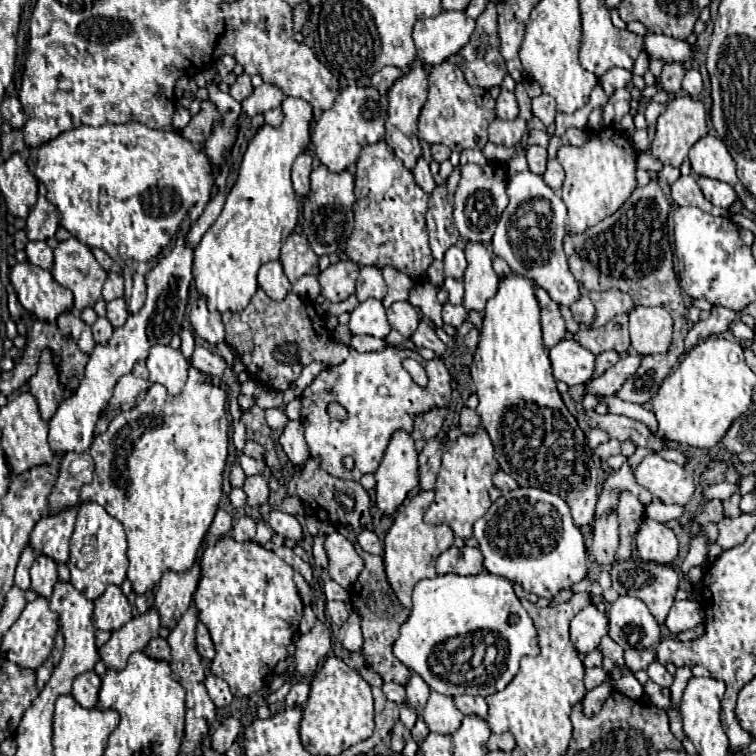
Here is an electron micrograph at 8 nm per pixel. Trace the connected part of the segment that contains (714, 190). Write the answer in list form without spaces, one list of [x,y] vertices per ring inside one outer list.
[[[699,178],[697,182],[699,182],[699,188],[701,188],[703,196],[705,196],[711,204],[715,204],[715,206],[729,208],[729,206],[735,202],[735,198],[737,198],[735,190],[733,190],[729,184],[725,184],[725,182],[711,180],[711,178]]]

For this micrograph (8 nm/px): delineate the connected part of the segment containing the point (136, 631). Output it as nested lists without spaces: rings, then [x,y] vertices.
[[[151,608],[145,614],[129,620],[121,630],[111,634],[111,640],[99,648],[99,658],[107,670],[121,672],[133,652],[141,652],[151,638],[159,636],[159,614]]]

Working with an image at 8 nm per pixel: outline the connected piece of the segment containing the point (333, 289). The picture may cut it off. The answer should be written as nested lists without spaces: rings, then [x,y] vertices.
[[[351,260],[331,264],[319,274],[321,294],[329,302],[343,302],[355,292],[355,280],[359,276],[359,266]]]

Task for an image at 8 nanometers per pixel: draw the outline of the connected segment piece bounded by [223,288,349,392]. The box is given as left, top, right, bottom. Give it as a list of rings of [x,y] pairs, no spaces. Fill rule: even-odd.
[[[261,288],[253,296],[251,304],[239,314],[225,312],[225,342],[232,347],[249,374],[259,383],[285,392],[289,384],[301,374],[301,370],[313,360],[321,360],[327,366],[341,364],[349,356],[345,344],[335,344],[331,332],[325,326],[323,316],[319,316],[313,304],[303,302],[297,294],[289,292],[285,300],[271,300]]]

